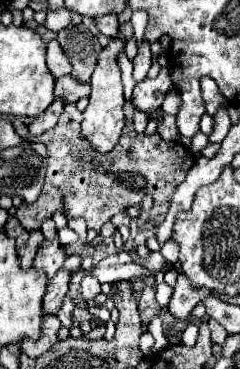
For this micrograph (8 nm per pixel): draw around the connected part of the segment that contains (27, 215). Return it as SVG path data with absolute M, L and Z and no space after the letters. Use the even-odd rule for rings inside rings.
M128 101L126 103L126 127L122 131L120 141L118 145L106 153L106 155L100 155L100 153L94 153L94 149L90 147L90 143L86 143L82 137L80 137L80 121L82 121L82 113L76 109L74 103L68 103L58 119L58 125L46 133L42 133L40 137L34 137L36 143L44 143L46 145L46 151L48 151L48 169L46 169L46 181L44 181L44 187L42 187L42 193L40 193L40 199L36 199L32 205L26 205L22 203L16 211L16 217L18 221L22 223L22 227L26 231L32 231L32 229L40 229L42 221L52 217L54 211L62 211L66 213L68 217L82 217L88 225L88 229L94 229L94 231L100 231L100 227L104 223L108 223L112 219L112 215L120 213L120 211L126 211L130 205L138 205L140 207L140 201L146 197L146 195L152 195L154 199L154 205L148 213L140 213L140 217L146 221L146 219L154 219L156 215L162 215L164 211L168 211L168 205L170 205L170 199L172 199L172 193L174 189L182 183L182 179L186 177L186 171L188 167L194 163L194 155L180 143L174 143L174 141L162 141L158 133L154 135L138 135L132 127L132 103Z

